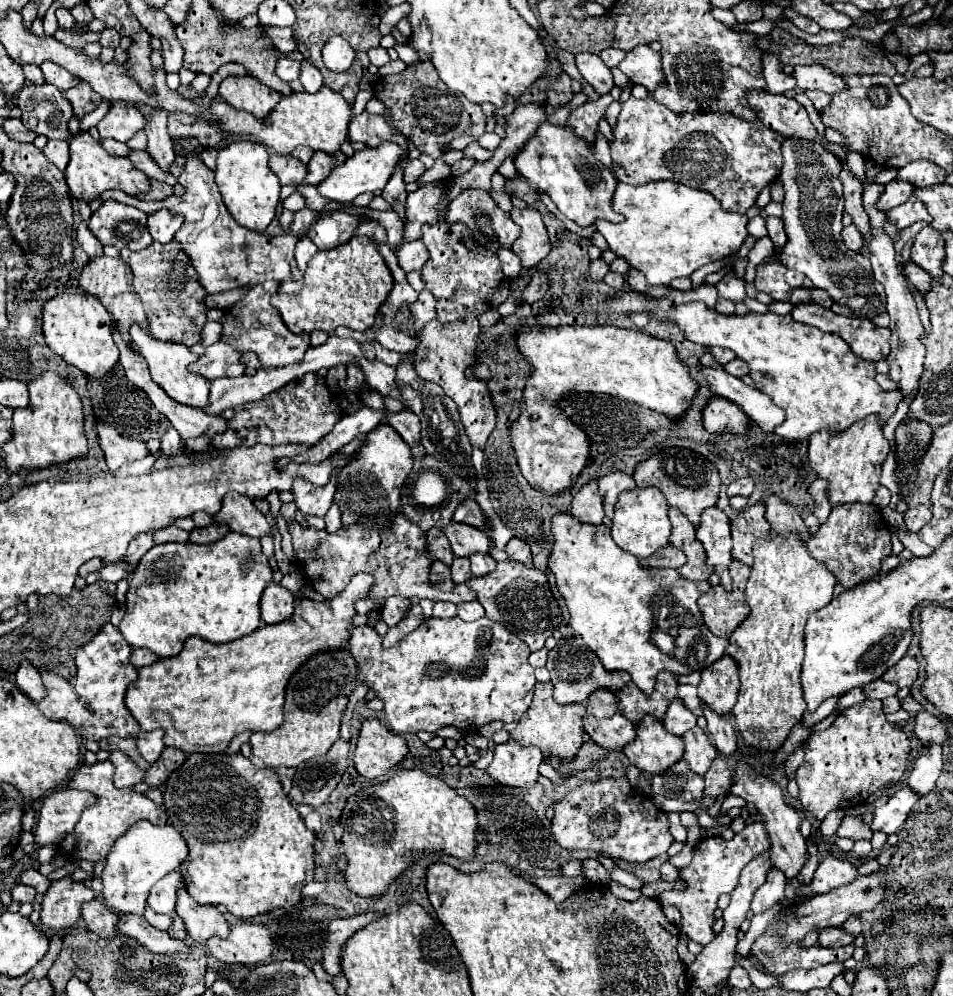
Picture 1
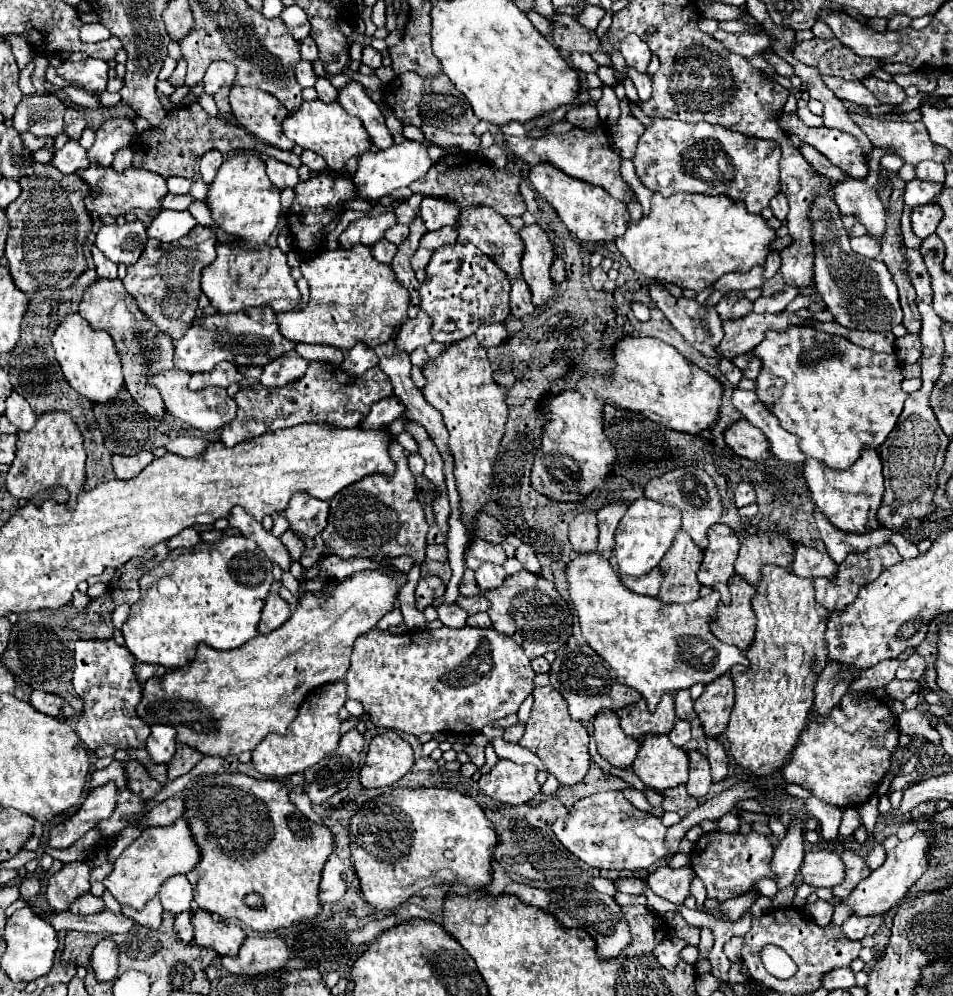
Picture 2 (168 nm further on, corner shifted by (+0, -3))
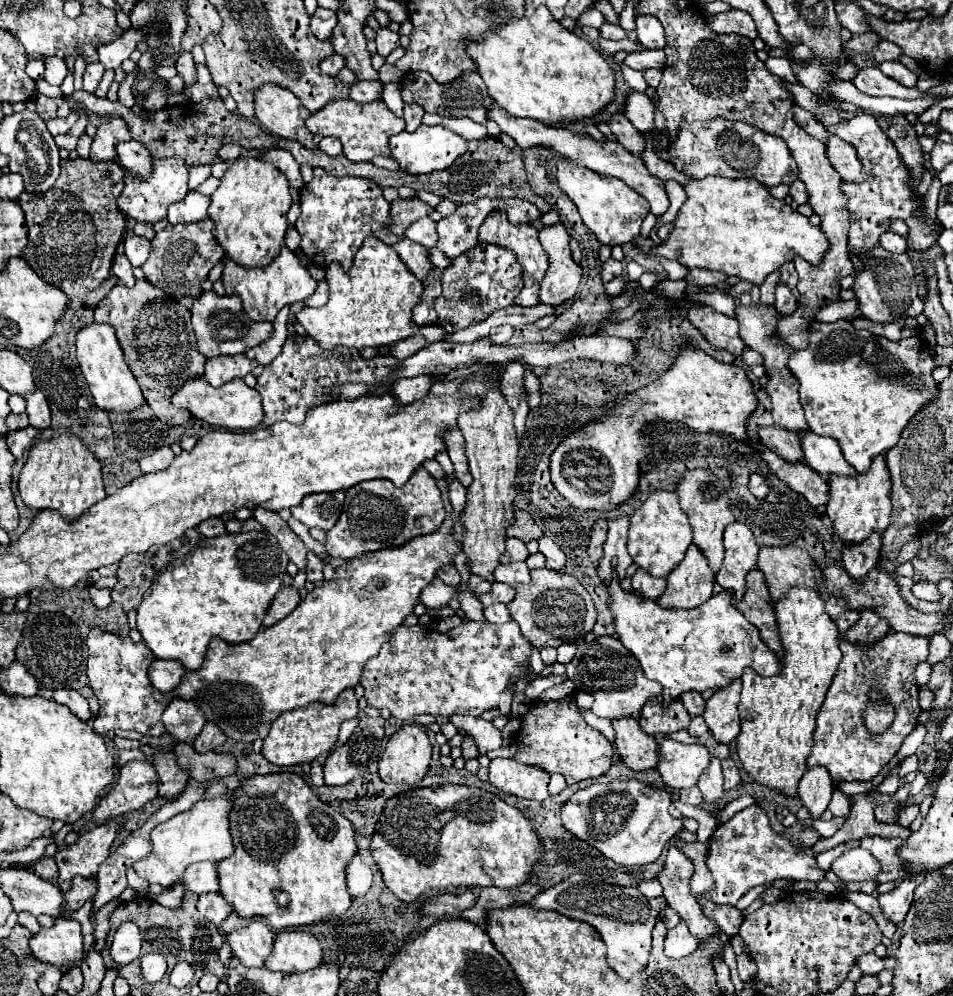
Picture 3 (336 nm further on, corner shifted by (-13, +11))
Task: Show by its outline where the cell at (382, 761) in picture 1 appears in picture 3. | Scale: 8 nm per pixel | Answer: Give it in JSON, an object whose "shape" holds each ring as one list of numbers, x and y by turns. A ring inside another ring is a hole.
{"shape":[[405,726,395,732,379,760,379,776,387,784,417,784,429,770,431,744,421,726]]}

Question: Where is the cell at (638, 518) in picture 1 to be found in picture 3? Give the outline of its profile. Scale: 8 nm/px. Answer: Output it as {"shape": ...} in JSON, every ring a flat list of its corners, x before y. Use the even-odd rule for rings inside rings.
{"shape":[[653,492,631,518,627,550,633,562,651,576,667,578,685,558,689,544,691,544,691,526,687,514,679,508,677,496,673,492]]}

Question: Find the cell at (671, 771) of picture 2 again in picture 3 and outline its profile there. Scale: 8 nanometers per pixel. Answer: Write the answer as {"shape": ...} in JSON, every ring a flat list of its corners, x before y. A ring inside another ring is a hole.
{"shape":[[665,738,659,744,659,774,667,788,683,790,697,784,701,772,709,766,711,754,701,744,681,744]]}

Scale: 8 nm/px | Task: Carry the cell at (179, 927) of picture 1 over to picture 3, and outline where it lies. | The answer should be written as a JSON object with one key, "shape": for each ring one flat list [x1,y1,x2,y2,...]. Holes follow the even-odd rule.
{"shape":[[211,892,211,894,199,896,197,910,199,910,207,920,211,920,215,926,221,926,221,922,233,912,231,904,227,904,225,898,223,898,219,892]]}

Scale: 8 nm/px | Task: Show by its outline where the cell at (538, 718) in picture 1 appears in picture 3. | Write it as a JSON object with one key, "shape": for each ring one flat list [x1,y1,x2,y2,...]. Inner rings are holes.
{"shape":[[563,698,549,701,544,706,533,703,527,714,521,716,517,752,513,760,519,764,537,766,549,774,563,774,567,784,577,784,587,778,603,776,615,760,615,748,599,730,591,728,581,718,581,712,575,702]]}

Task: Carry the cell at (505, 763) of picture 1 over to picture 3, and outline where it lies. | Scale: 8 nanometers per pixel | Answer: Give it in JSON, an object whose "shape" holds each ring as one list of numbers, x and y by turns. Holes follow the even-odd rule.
{"shape":[[511,758,491,760,489,782,491,782,491,786,495,786,501,792,515,794,525,800,543,802,549,796,547,772,539,772,539,768,519,764]]}

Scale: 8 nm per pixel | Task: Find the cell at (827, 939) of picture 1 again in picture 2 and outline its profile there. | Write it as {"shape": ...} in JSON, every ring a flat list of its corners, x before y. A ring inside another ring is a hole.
{"shape":[[850,916,842,924,842,932,848,940,862,940,864,936,872,936,880,924,882,924,882,916,866,916,866,918]]}

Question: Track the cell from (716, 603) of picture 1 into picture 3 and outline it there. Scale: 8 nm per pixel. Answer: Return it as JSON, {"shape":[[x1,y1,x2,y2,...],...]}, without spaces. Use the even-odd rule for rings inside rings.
{"shape":[[753,570,747,576,747,582,749,582,747,596,742,601,736,602,734,606,753,626,759,628,761,640,773,652,779,654,779,652,783,652,783,646,781,646,781,640,779,640,777,618,775,618,775,612,773,612,773,600,769,596,763,572,761,570],[759,586,763,590,759,590]]}

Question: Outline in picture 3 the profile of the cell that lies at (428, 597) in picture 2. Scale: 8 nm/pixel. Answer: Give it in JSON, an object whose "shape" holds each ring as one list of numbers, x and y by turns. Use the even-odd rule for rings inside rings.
{"shape":[[439,578,433,580,423,592,421,592,421,602,425,608,431,608,431,610,439,610,439,608,445,608,447,602,455,596,455,590,447,584,443,584]]}

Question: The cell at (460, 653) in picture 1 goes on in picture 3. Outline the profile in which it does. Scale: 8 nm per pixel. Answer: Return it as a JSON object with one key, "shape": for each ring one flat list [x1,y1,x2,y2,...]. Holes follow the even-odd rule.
{"shape":[[461,622,447,634,421,628,421,626,399,626,393,638,383,644,381,652,371,658,361,672,361,686,365,688,365,698,373,708,387,708,395,718,407,722,419,714,431,716,453,716,471,714,479,717,485,710,497,708,499,696,507,690,509,678,527,676,521,662,531,656,531,642,519,632,519,624,497,626,491,622]]}

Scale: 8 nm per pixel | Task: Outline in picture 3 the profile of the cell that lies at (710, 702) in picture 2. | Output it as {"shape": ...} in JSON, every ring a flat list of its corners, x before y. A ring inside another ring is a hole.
{"shape":[[733,680,731,688,721,688,707,700,703,718,719,744,731,744,739,736,739,692,741,682]]}

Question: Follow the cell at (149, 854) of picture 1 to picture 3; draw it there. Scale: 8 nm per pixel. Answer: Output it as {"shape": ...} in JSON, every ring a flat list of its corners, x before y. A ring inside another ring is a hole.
{"shape":[[229,794,211,798,211,800,203,798,191,810,155,826,151,832,151,842,153,842,151,854,139,860,139,864,133,864,137,874,149,884,159,884,163,888,169,888,183,878,183,872,189,864,201,862,201,860,221,862,229,858,235,850,231,830,229,830,231,808,233,808,233,800]]}

